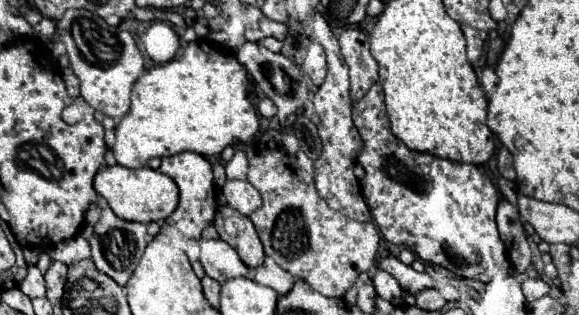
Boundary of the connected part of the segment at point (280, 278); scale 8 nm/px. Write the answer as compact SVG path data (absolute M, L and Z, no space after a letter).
M272 258L264 260L264 264L256 270L254 280L258 284L274 288L278 294L286 294L292 288L292 284L296 282L296 278L292 274L288 274L286 270L282 270Z

